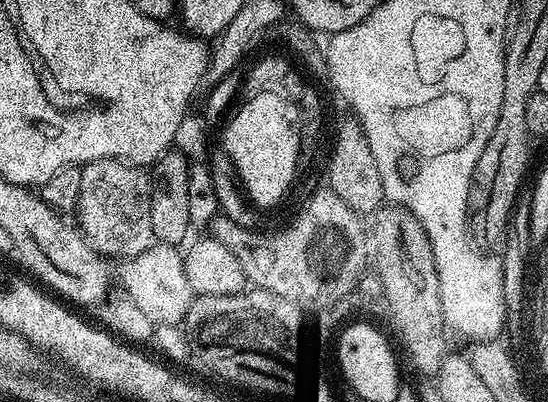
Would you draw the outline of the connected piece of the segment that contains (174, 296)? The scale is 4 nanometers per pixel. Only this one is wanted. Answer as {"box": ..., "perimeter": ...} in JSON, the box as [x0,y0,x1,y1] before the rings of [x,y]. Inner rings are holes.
{"box":[119,242,194,326],"perimeter":[[[156,242],[144,253],[125,259],[119,266],[119,287],[148,319],[160,326],[176,326],[183,321],[192,305],[194,293],[190,290],[190,282],[186,282],[186,266],[179,247]]]}

